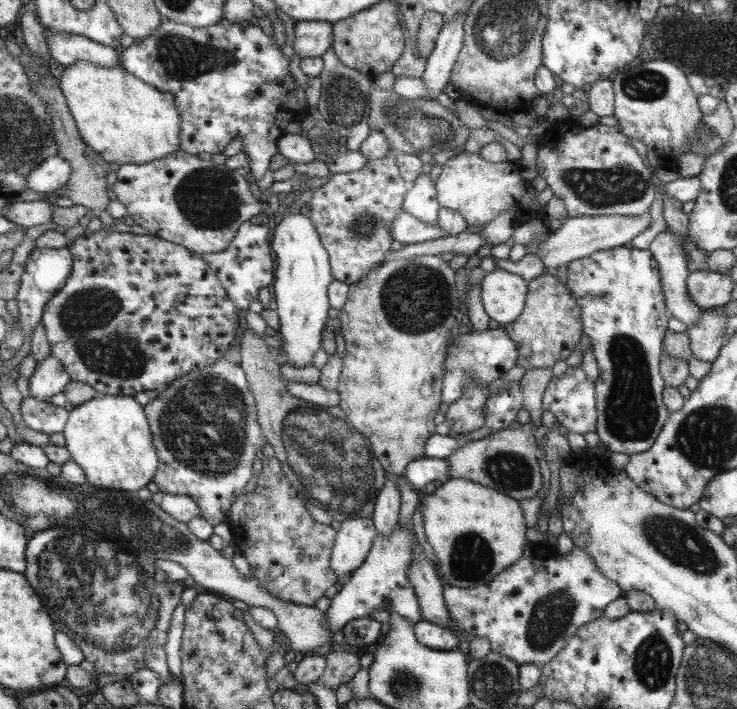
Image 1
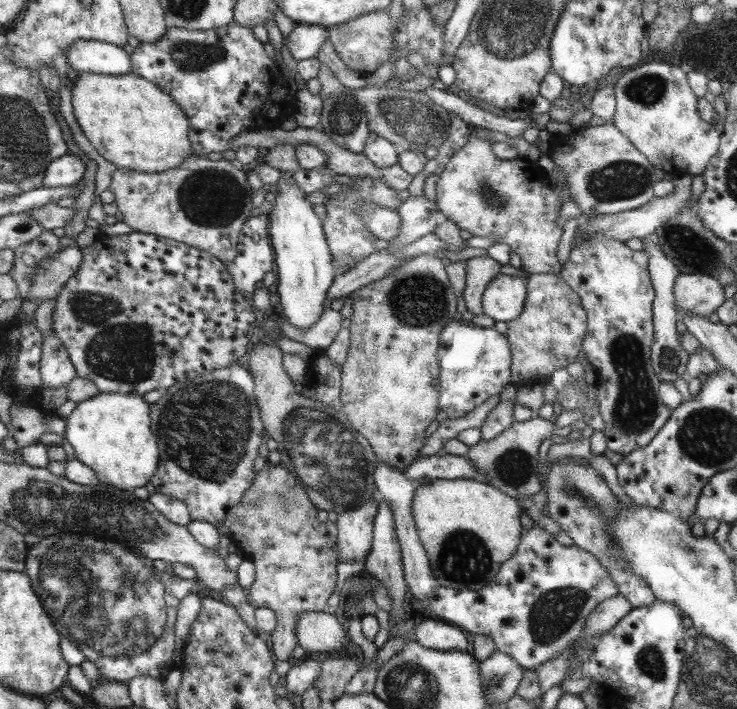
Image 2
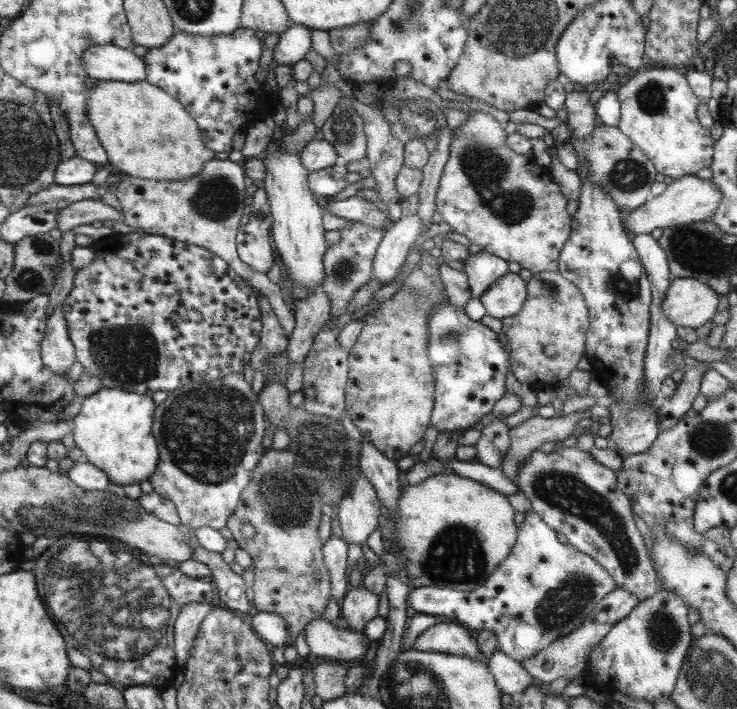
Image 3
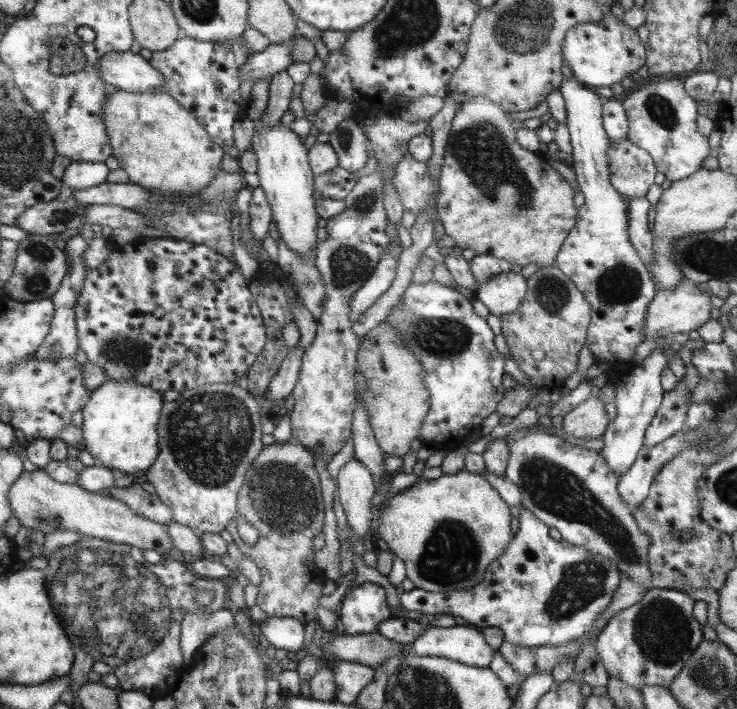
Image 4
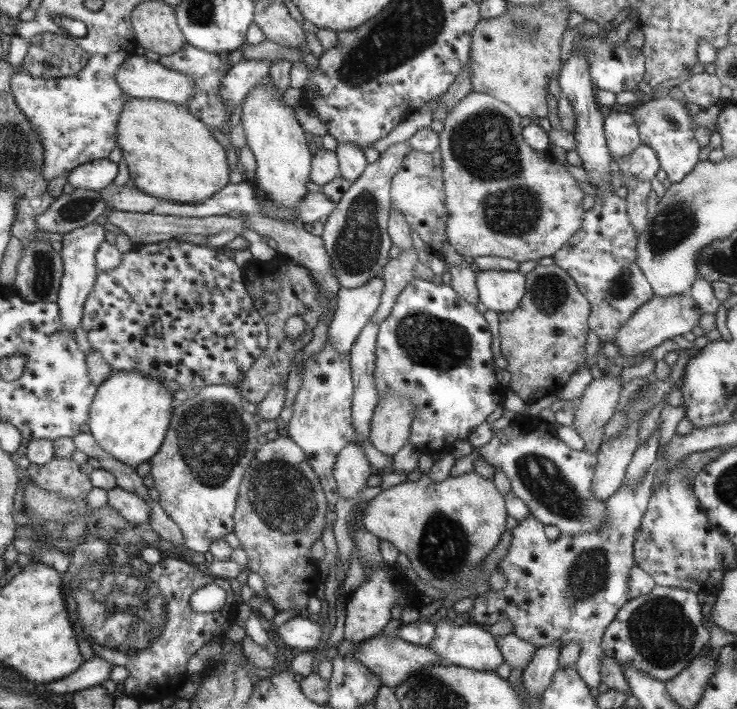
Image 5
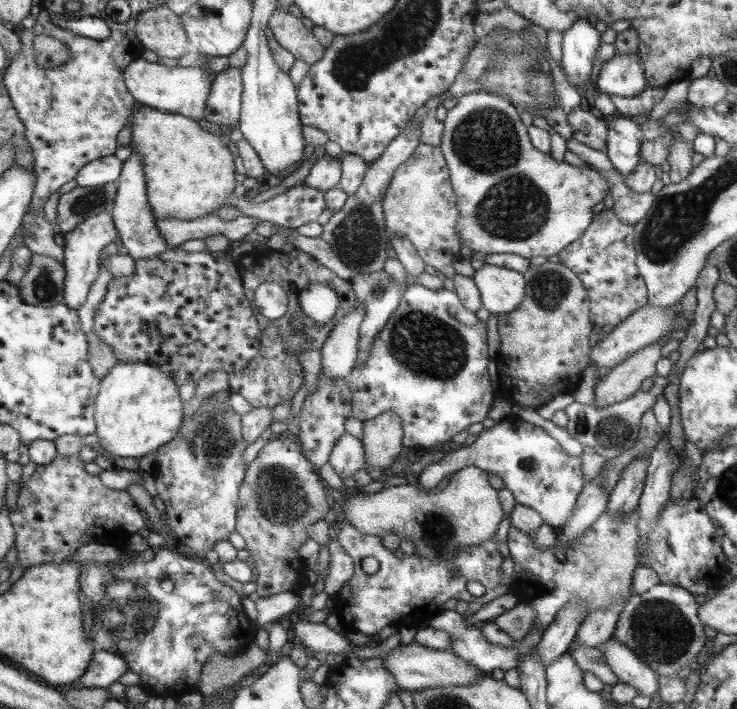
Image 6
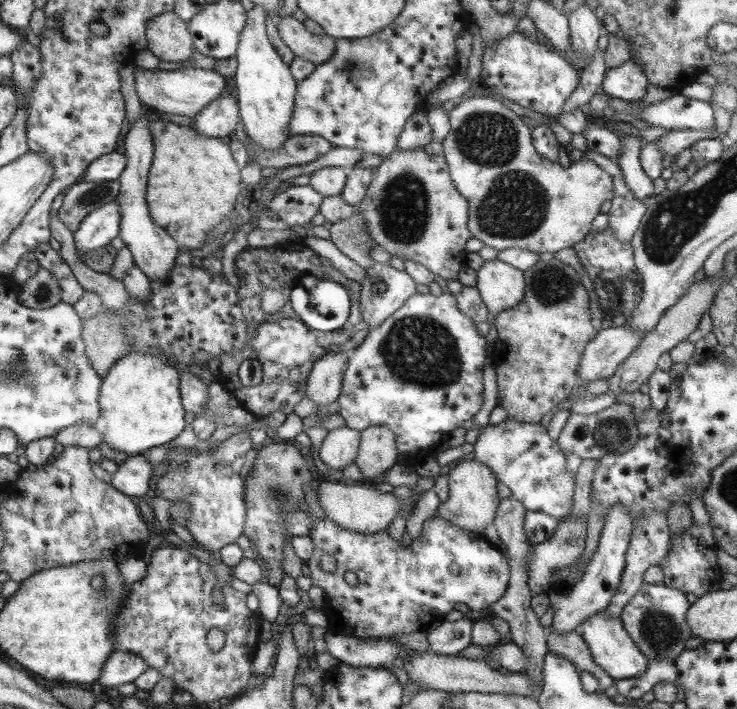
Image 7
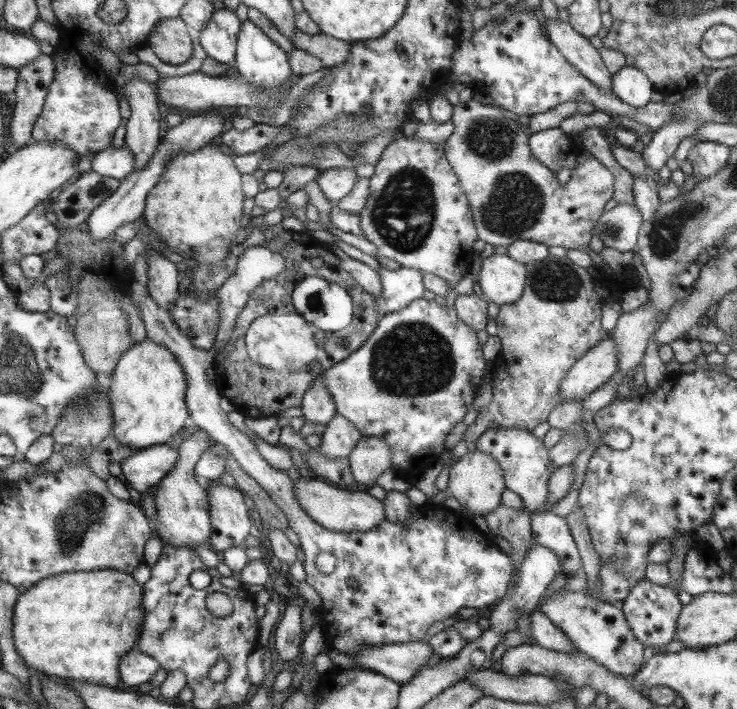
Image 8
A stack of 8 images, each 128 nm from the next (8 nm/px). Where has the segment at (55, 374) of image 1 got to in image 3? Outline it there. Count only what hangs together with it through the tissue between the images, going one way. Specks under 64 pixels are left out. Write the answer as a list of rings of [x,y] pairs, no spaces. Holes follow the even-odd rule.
[[[61,306],[48,316],[45,340],[41,343],[41,360],[55,374],[66,374],[76,360],[75,346],[69,338],[68,322]]]

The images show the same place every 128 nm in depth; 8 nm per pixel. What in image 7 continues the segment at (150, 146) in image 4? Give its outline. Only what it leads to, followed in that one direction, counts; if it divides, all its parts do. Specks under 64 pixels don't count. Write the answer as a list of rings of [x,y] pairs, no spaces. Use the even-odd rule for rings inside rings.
[[[161,119],[149,120],[148,131],[151,132],[154,148],[145,195],[148,211],[155,223],[176,239],[177,245],[199,249],[205,235],[231,212],[235,204],[235,196],[239,194],[239,168],[231,158],[229,146],[225,146],[221,139],[201,136],[191,127]]]

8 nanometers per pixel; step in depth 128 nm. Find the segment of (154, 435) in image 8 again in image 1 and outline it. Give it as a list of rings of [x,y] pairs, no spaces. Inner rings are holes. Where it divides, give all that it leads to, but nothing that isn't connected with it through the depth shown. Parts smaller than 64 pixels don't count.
[[[98,395],[74,406],[62,434],[70,459],[82,468],[86,482],[97,488],[139,490],[151,482],[160,464],[144,409],[132,396]]]

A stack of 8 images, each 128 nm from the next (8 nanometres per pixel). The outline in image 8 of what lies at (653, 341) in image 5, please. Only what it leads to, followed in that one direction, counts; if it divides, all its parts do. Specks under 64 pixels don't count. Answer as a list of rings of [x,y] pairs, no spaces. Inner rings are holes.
[[[611,337],[605,338],[587,354],[577,359],[561,381],[562,402],[567,399],[583,400],[589,393],[612,380],[619,368],[617,348]]]

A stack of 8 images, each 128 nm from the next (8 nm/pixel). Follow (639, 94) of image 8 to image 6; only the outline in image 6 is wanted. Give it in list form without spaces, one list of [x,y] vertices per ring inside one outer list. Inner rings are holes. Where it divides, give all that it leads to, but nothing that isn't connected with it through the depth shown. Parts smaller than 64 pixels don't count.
[[[615,53],[600,66],[596,91],[613,96],[630,97],[643,92],[647,84],[645,70],[639,65],[636,53]]]

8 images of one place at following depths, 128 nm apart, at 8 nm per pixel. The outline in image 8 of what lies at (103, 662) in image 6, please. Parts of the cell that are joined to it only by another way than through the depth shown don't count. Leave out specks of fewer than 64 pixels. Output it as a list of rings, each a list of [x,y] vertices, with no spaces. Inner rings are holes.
[[[137,649],[127,652],[119,660],[120,680],[124,685],[133,688],[147,682],[157,669],[159,669],[157,662]]]

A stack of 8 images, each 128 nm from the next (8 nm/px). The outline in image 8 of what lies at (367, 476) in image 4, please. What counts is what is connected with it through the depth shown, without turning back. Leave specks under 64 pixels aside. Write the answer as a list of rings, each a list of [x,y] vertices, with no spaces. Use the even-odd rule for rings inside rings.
[[[335,413],[333,418],[326,422],[325,430],[320,437],[319,453],[325,459],[341,459],[352,453],[363,435],[354,424]]]

